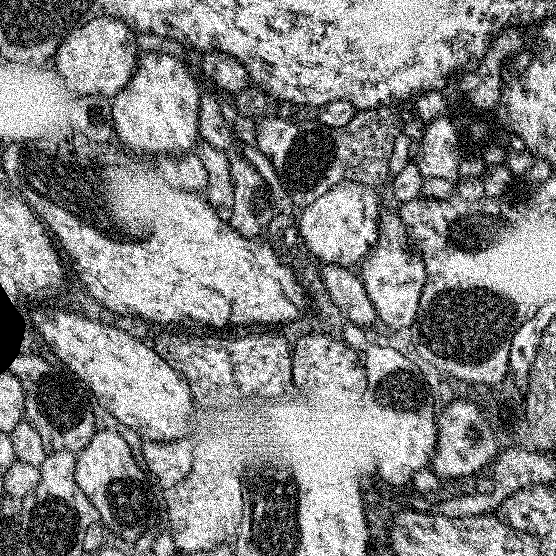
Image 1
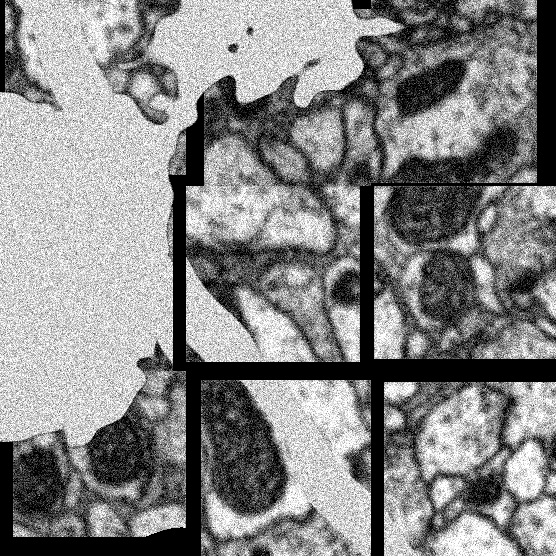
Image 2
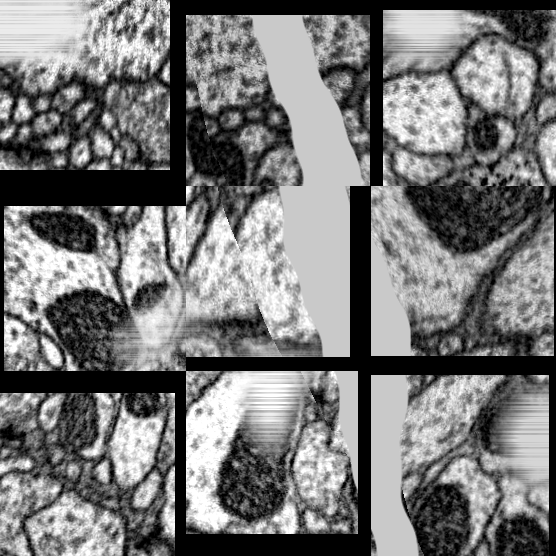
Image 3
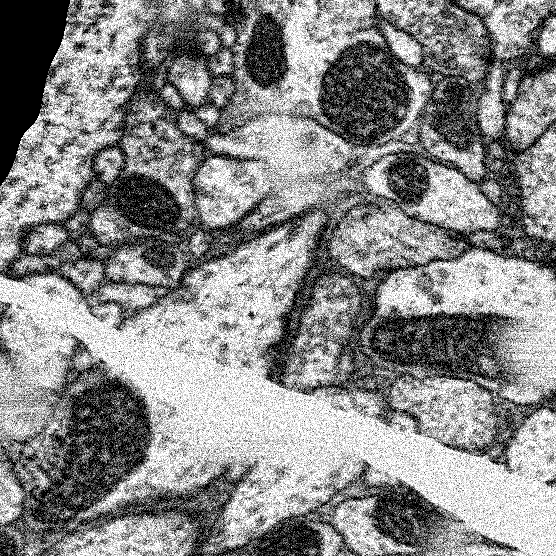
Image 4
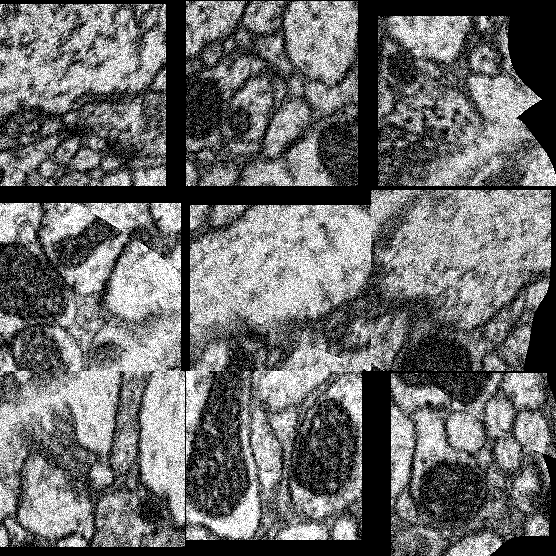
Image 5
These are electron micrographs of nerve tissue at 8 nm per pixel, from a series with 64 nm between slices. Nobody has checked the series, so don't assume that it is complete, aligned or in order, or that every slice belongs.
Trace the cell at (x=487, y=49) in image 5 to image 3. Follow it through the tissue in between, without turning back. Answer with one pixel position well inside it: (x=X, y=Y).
(x=547, y=108)

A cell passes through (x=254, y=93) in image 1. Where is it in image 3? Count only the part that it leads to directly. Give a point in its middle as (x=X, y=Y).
(x=256, y=113)

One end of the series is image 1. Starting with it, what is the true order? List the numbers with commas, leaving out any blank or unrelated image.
1, 4, 3, 2, 5

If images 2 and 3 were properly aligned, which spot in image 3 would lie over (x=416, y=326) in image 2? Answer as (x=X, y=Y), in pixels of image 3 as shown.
(x=101, y=448)

